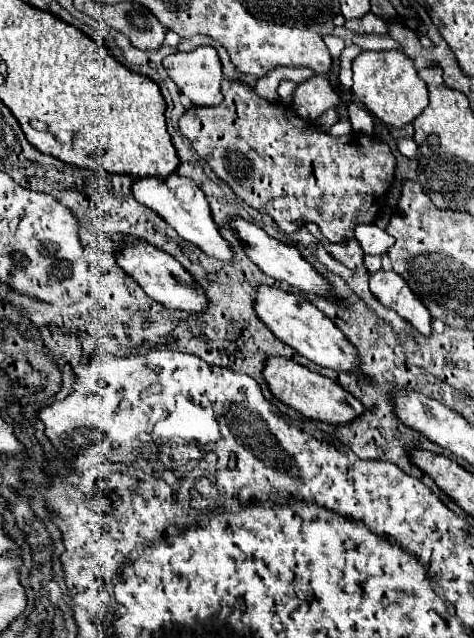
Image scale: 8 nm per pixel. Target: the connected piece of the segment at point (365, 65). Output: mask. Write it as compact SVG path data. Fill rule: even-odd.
M362 51L352 63L352 93L386 125L402 127L412 123L428 105L426 83L418 77L414 61L402 51Z

